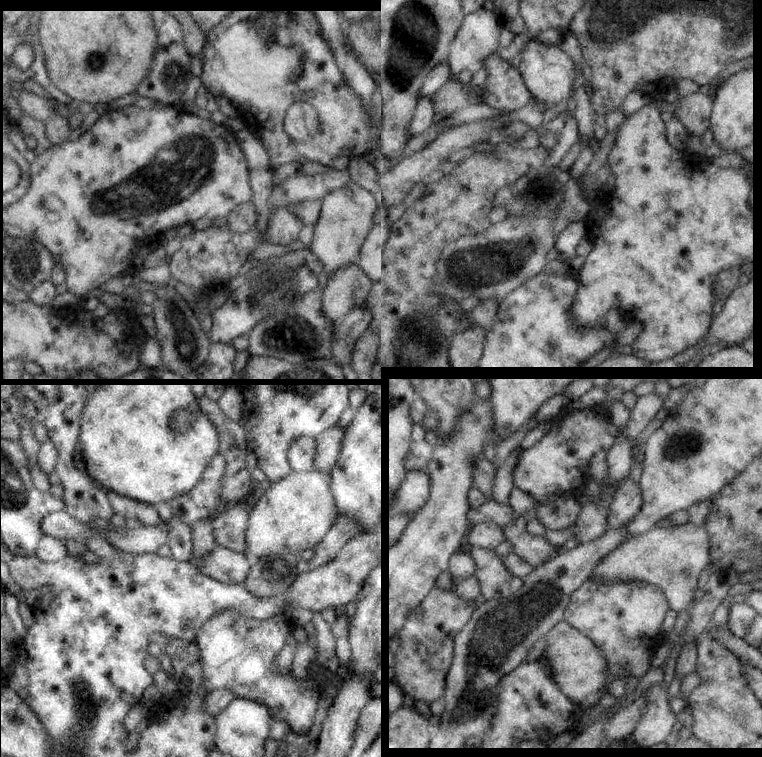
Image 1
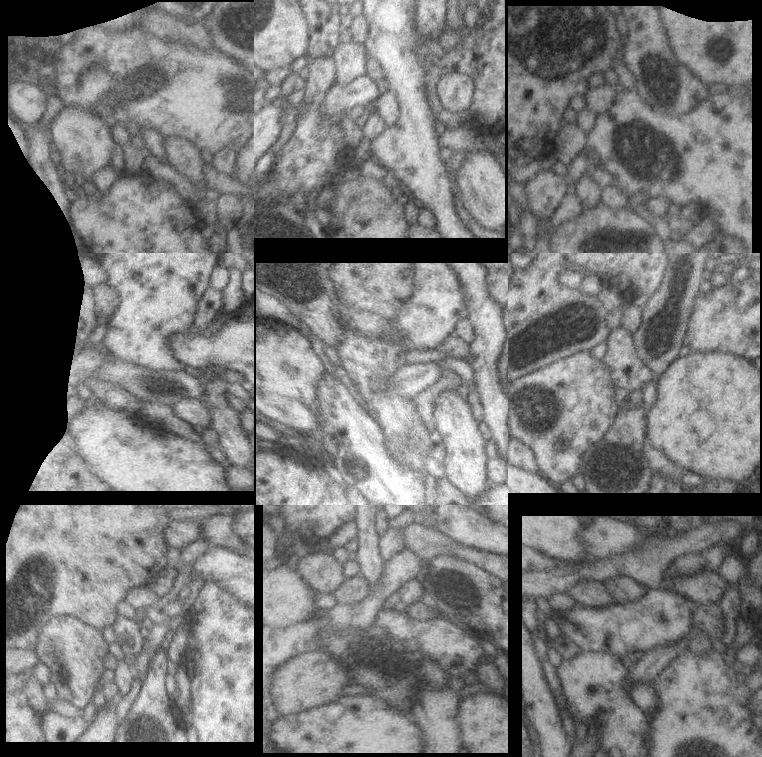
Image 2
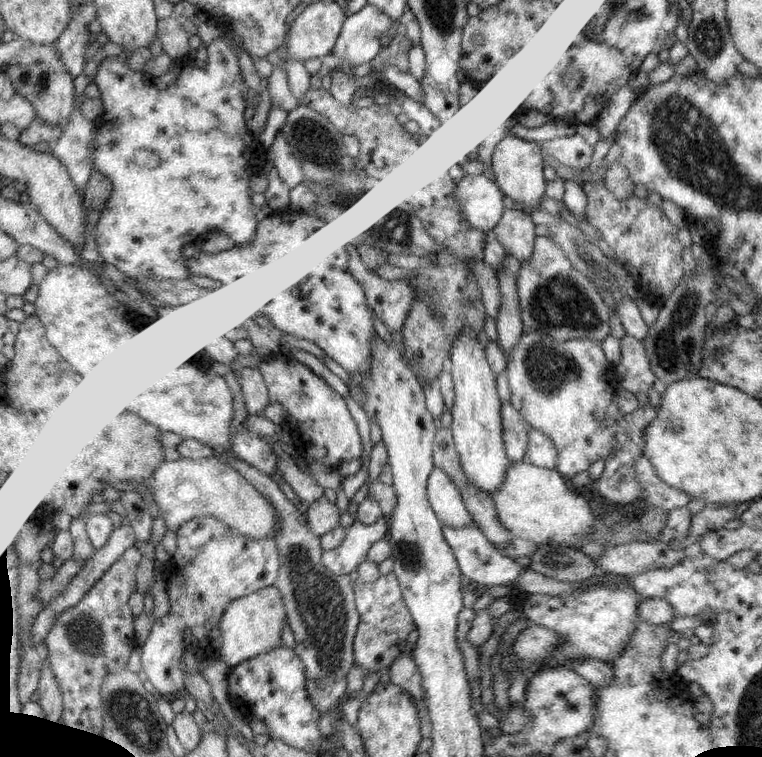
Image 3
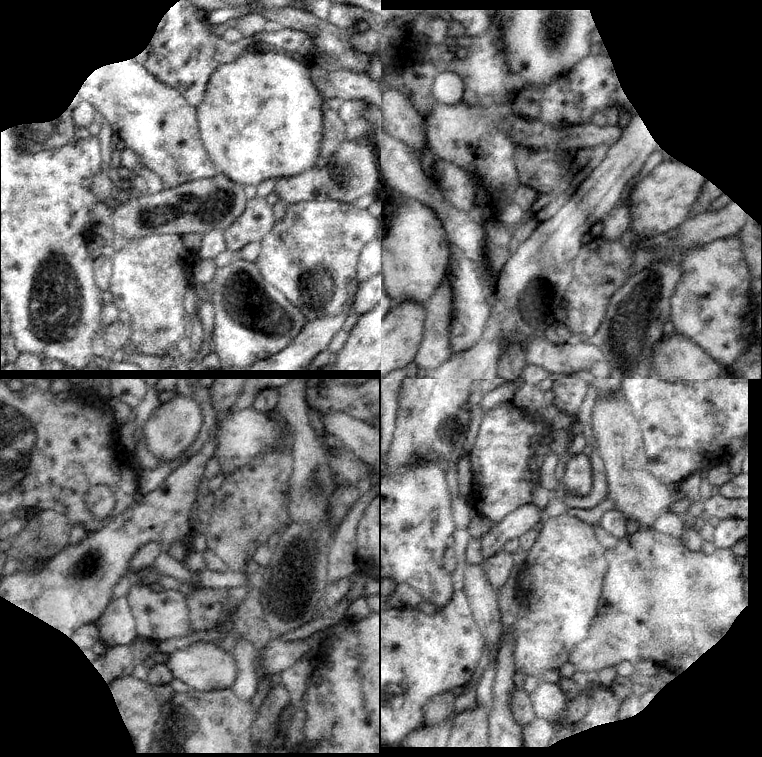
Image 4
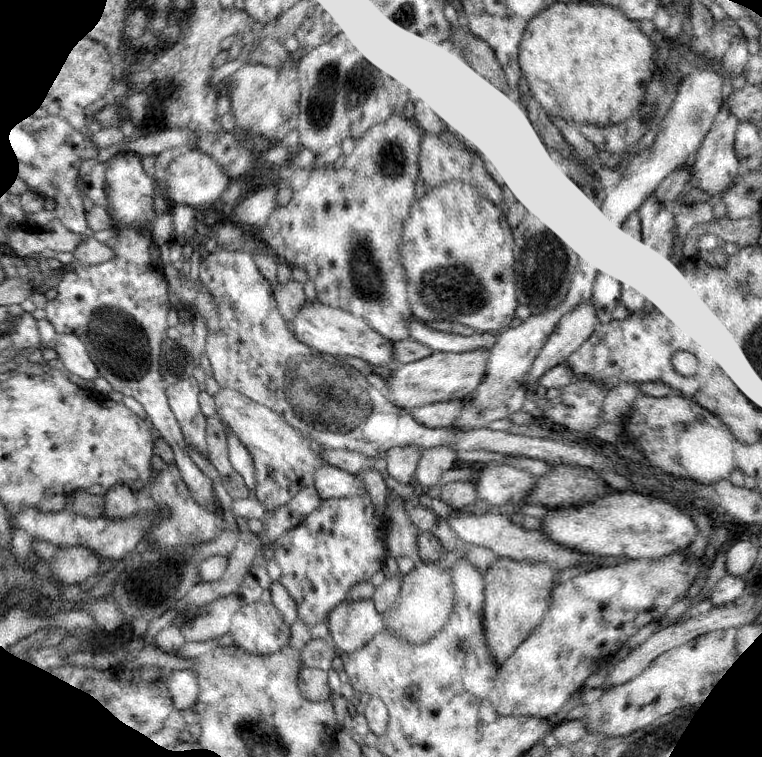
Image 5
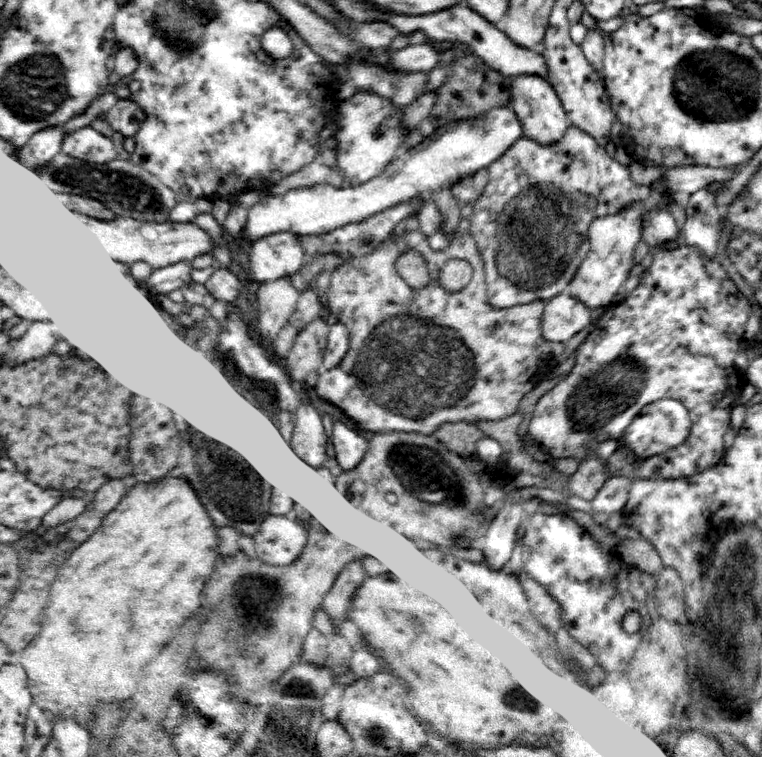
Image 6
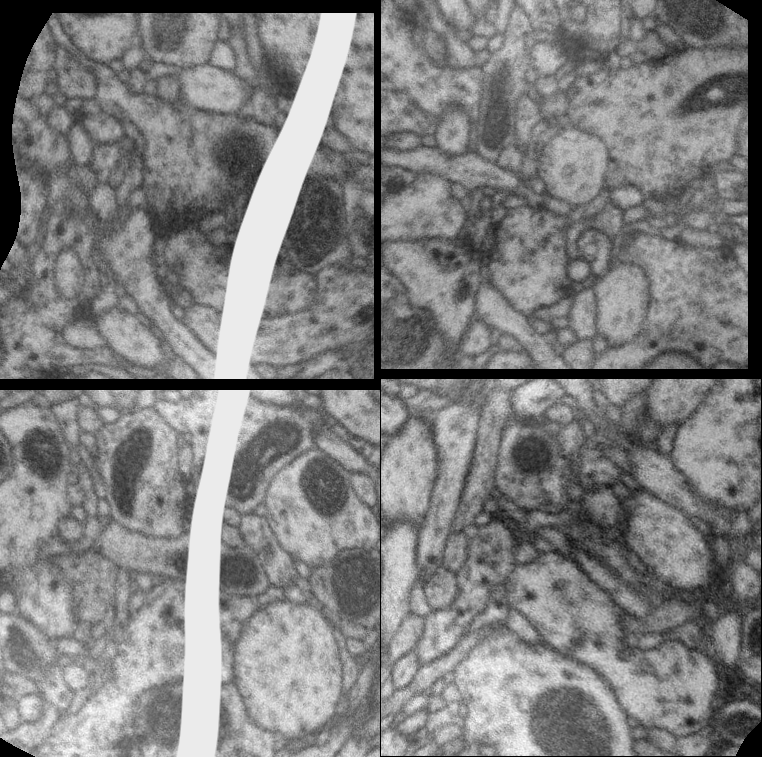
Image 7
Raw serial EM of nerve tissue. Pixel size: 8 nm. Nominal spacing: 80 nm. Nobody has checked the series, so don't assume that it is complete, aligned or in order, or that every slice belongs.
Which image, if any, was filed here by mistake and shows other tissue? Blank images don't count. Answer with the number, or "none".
6

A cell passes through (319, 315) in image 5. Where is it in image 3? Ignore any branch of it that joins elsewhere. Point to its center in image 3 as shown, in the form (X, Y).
(476, 422)

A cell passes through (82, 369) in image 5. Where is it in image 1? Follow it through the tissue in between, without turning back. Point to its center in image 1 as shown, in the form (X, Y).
(548, 74)

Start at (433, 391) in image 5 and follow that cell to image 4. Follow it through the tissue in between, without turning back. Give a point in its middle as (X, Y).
(413, 253)

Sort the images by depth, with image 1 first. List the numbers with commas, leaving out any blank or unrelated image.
1, 3, 4, 2, 7, 5

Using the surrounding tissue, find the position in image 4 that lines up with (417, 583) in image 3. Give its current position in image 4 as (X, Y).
(549, 275)

